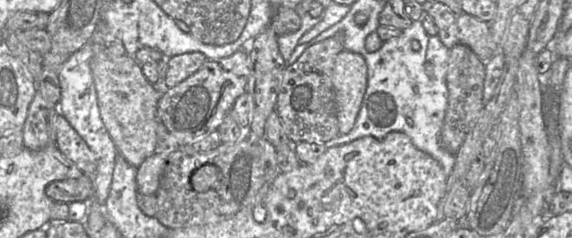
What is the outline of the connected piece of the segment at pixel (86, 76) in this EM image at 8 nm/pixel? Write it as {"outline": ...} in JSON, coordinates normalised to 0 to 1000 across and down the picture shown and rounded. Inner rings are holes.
{"outline":[[[171,105],[159,164],[143,202],[126,227],[101,290],[107,412],[100,437],[100,462],[101,479],[112,487],[152,601],[168,660],[168,727],[164,739],[156,744],[161,744],[163,819],[166,824],[168,853],[173,866],[180,866],[191,819],[206,626],[178,508],[171,445],[170,391],[159,294],[159,248],[164,231],[168,185],[180,189]]]}

